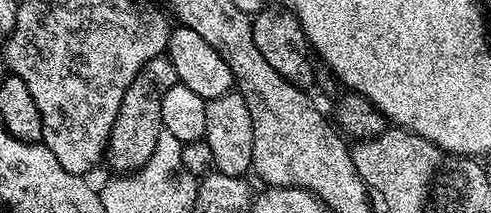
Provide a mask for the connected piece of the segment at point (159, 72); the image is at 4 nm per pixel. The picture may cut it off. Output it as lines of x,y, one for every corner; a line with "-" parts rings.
165,54
149,61
137,74
137,78
129,82
129,90
125,90
117,122
114,123
111,137
107,139
105,164
112,168
112,173
132,173
145,166
153,154
158,135
163,131
161,98
165,98
165,93
178,83
177,70

